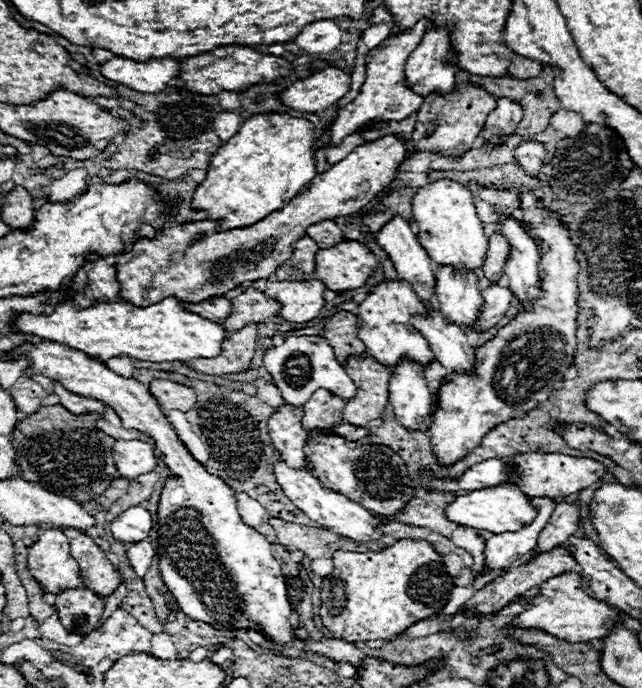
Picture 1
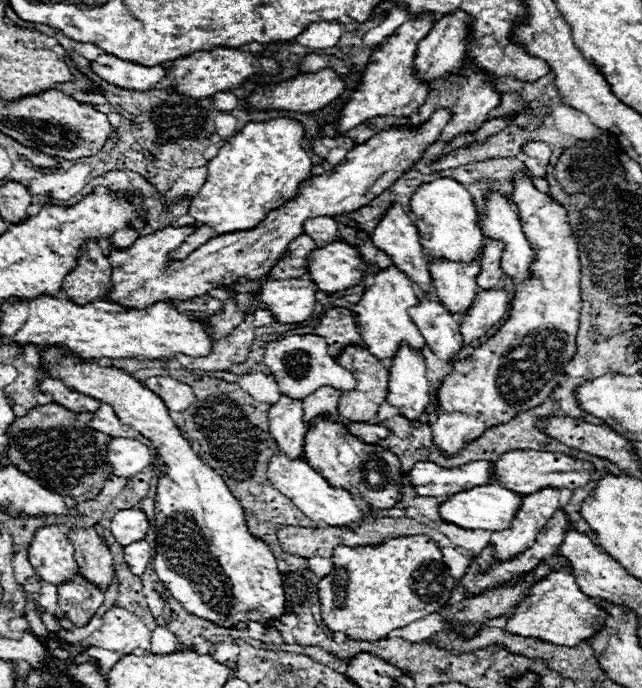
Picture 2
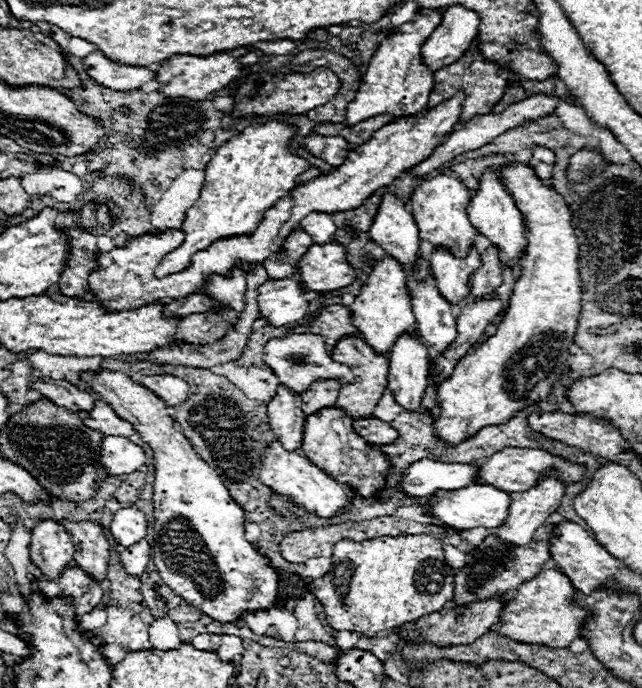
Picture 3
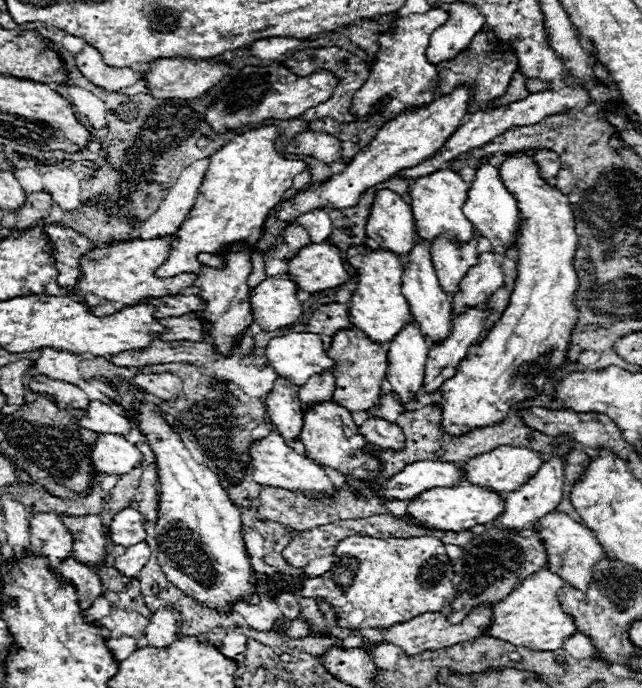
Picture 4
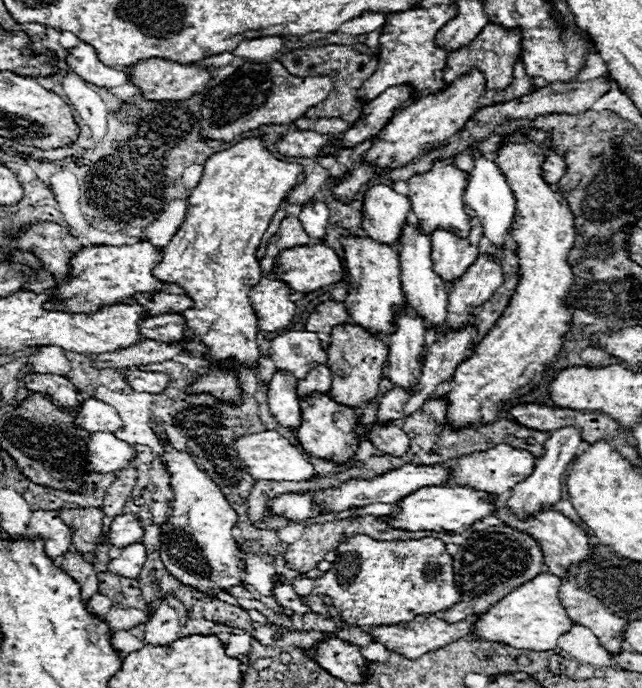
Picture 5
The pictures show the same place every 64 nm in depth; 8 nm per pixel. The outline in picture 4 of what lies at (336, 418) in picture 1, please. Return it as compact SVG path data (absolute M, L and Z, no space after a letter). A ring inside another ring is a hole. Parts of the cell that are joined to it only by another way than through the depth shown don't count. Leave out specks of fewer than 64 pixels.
M316 374L312 376L304 386L300 386L300 402L302 408L310 408L314 404L322 404L322 402L332 402L332 394L334 394L336 382L332 374Z

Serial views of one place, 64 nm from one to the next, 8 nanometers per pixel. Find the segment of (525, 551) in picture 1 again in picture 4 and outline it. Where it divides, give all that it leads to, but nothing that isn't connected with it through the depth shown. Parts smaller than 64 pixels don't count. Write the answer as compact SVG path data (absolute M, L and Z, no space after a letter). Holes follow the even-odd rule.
M552 454L544 466L536 472L536 476L532 476L522 488L508 492L506 494L506 510L500 518L500 524L504 530L514 530L514 532L522 532L530 526L534 526L544 514L554 512L554 508L560 504L562 500L562 486L564 486L564 464L562 458Z

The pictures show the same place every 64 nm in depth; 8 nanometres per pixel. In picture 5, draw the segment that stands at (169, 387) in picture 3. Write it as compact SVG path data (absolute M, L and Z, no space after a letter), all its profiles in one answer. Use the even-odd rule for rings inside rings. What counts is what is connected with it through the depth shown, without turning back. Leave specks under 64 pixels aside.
M128 370L126 372L126 380L128 384L138 390L138 392L150 392L150 394L158 394L164 388L168 388L170 376L168 374L160 374L160 372L142 372L142 370Z

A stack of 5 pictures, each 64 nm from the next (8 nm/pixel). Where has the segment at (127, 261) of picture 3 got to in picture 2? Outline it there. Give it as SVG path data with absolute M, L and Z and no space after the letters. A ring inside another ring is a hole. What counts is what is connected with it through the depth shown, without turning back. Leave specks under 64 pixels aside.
M440 108L426 124L418 128L390 128L372 136L368 142L358 144L350 154L346 154L346 158L330 172L302 182L298 194L284 206L272 210L254 230L240 230L210 238L184 260L170 260L168 254L184 244L184 240L194 232L194 226L168 226L164 230L140 236L130 248L112 250L108 254L114 286L110 300L128 308L148 308L166 298L196 298L208 294L210 290L232 286L242 278L258 280L268 276L272 266L284 256L284 250L288 250L288 242L302 234L308 218L348 214L366 206L370 200L390 188L416 160L420 160L422 152L436 142L442 128L448 124L448 114L448 110Z

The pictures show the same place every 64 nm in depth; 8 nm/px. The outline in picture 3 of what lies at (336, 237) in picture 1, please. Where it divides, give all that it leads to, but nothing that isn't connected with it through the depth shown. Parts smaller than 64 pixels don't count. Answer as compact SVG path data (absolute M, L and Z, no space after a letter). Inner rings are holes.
M312 212L308 214L302 222L300 222L302 230L308 232L312 236L314 244L328 244L334 242L334 234L336 234L336 226L330 218L330 214L318 214Z

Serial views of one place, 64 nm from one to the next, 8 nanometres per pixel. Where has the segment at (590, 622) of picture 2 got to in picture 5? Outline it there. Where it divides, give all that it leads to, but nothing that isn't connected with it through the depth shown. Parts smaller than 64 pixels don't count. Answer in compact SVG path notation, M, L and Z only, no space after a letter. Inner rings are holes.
M540 572L536 578L524 582L514 592L504 596L500 602L490 606L486 614L474 624L472 638L484 638L494 642L504 642L512 648L546 652L558 648L558 638L572 628L572 620L566 616L560 600L558 588L562 580L550 572Z

